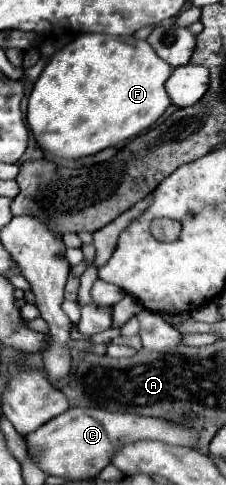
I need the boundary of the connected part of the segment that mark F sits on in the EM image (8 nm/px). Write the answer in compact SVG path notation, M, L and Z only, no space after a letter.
M79 33L71 43L59 49L41 71L33 85L27 105L27 123L37 143L57 157L79 159L103 151L119 141L135 137L153 125L171 105L165 91L165 81L171 75L171 65L155 55L155 49L133 35L115 37L105 33Z

